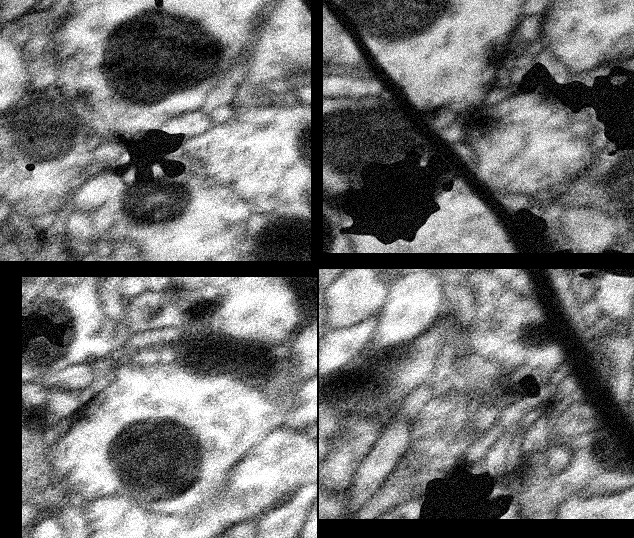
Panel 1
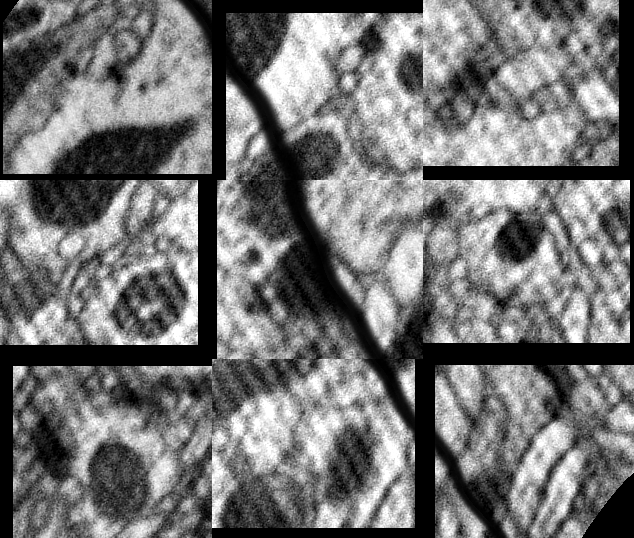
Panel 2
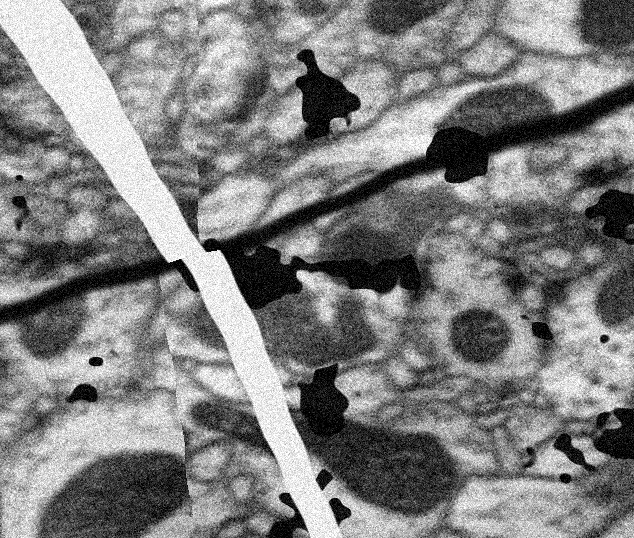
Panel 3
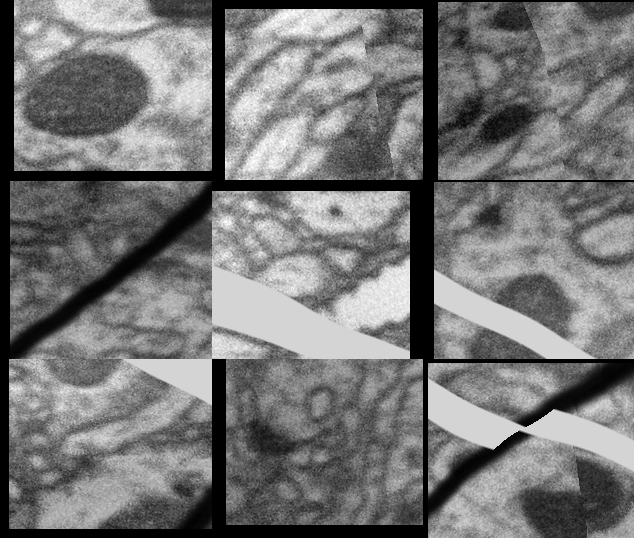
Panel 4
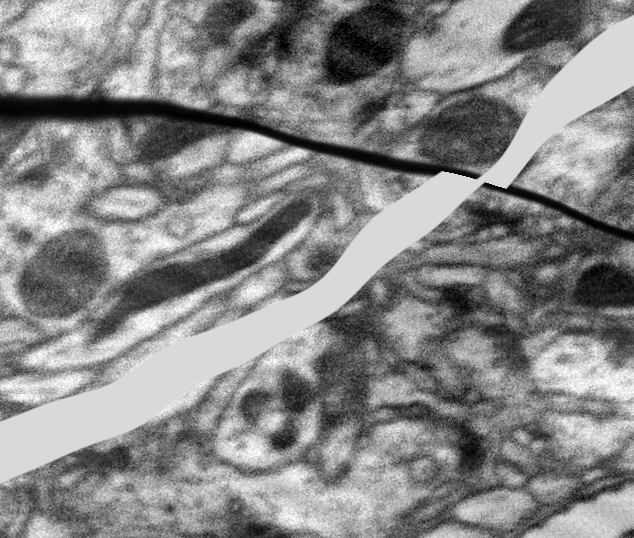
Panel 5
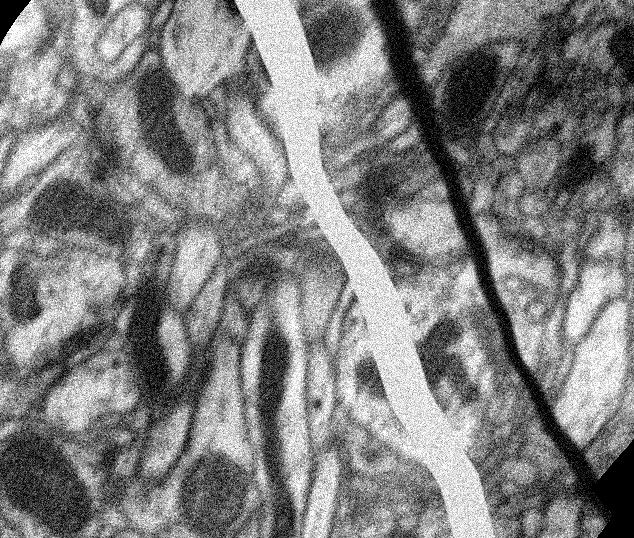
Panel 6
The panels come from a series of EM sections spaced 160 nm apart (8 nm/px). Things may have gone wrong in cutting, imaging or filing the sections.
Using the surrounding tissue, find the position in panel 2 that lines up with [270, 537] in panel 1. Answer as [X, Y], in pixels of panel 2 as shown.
[405, 514]

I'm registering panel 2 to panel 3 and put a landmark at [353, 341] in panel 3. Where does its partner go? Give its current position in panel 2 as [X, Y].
[238, 209]

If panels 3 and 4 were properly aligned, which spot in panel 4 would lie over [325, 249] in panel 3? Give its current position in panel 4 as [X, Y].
[354, 137]

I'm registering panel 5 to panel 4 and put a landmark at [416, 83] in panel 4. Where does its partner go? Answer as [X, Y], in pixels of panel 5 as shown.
[395, 275]

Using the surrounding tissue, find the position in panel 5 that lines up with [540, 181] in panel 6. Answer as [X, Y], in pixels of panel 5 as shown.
[539, 413]

